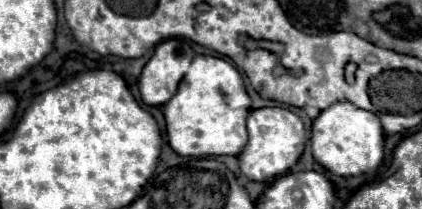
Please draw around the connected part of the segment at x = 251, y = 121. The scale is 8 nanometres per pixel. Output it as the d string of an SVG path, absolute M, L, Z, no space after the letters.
M285 107L253 109L247 117L249 143L239 155L241 173L251 181L269 181L287 173L303 153L308 139L303 121Z

